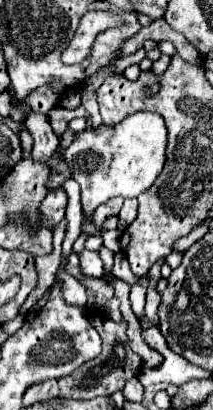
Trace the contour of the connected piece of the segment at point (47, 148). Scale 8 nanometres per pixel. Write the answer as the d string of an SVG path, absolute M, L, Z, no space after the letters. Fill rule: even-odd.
M30 111L26 115L26 121L24 121L26 129L30 131L32 139L34 139L34 147L32 147L32 155L36 155L36 159L40 159L42 163L48 161L48 157L56 151L58 147L58 137L54 135L50 123L48 123L48 117L44 113L36 113L36 111Z

